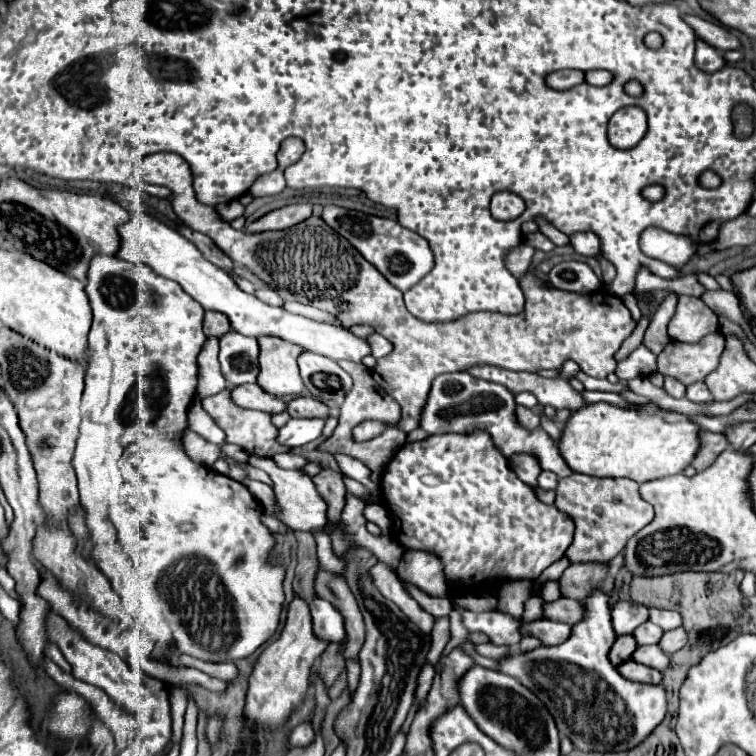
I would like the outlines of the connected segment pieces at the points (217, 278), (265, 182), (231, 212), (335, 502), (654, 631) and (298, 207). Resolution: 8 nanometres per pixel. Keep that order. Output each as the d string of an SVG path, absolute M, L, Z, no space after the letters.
M134 212L130 222L118 228L118 234L122 238L122 248L118 252L118 258L126 262L144 262L148 264L156 274L174 280L182 286L182 290L192 296L204 310L216 310L228 316L232 328L244 336L260 338L260 336L274 336L282 338L286 342L298 344L308 352L322 354L332 360L350 360L350 362L360 362L364 356L370 354L370 346L366 340L356 338L350 334L346 328L336 328L332 324L322 324L314 322L304 316L290 314L284 308L274 308L270 304L264 304L258 300L254 294L246 294L238 288L234 278L220 270L218 266L210 264L202 252L186 240L180 232L170 230L166 224L160 220L152 218L146 212Z
M284 162L279 163L276 172L270 172L266 176L260 176L254 186L250 188L250 194L254 198L258 196L274 196L274 194L280 194L284 188L286 188L286 182L284 182L284 170L286 164Z
M234 200L234 202L230 202L230 204L220 204L220 206L216 206L216 210L218 210L218 214L220 214L226 222L230 222L230 220L234 220L234 218L240 218L240 216L244 214L244 206L242 206L238 200Z
M324 468L318 476L312 478L312 482L314 482L318 494L328 504L328 524L324 526L324 530L330 530L330 522L338 522L340 512L344 508L346 488L344 488L344 482L342 482L342 474Z
M644 622L642 626L638 626L638 630L634 630L634 638L636 638L636 642L638 642L638 646L642 646L642 644L656 644L658 640L660 640L660 636L662 636L662 628L658 628L656 624L652 624L652 622Z
M292 204L292 206L284 206L278 210L268 212L266 216L250 222L244 226L244 232L248 234L258 234L258 232L270 232L270 230L286 230L290 226L296 226L298 222L310 218L312 214L312 206L310 204Z

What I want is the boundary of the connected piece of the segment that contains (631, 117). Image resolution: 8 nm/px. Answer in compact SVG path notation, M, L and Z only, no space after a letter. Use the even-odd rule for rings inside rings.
M638 106L618 110L608 122L608 140L614 148L634 148L646 134L646 114Z

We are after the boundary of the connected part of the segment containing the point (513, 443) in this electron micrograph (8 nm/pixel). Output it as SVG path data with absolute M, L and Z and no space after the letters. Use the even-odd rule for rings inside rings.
M452 372L452 374L440 374L432 382L432 390L428 394L428 400L420 414L420 428L428 434L446 434L446 432L472 432L472 430L486 430L498 450L508 458L516 452L528 452L536 454L540 460L540 466L544 470L554 472L558 478L566 478L572 474L570 466L566 466L564 458L560 456L554 442L550 442L550 436L538 426L536 430L524 430L514 414L514 394L494 382L478 380L468 372Z

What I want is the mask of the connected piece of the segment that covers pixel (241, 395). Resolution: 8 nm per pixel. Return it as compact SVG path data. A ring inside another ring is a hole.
M242 384L242 386L234 386L230 390L230 396L234 398L234 402L242 408L254 408L254 410L264 410L268 414L278 414L282 410L286 410L286 404L280 398L274 398L270 394L266 394L258 384Z

